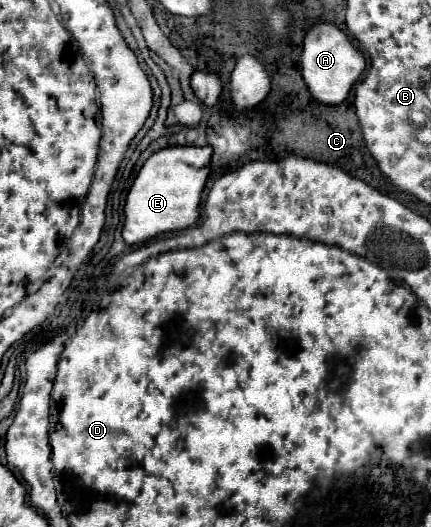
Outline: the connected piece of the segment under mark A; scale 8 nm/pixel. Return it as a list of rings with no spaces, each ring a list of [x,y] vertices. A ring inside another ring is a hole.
[[[316,23],[304,35],[302,43],[302,79],[306,81],[312,97],[326,105],[338,105],[348,97],[348,91],[358,81],[366,67],[364,55],[354,47],[348,35],[334,23]]]

